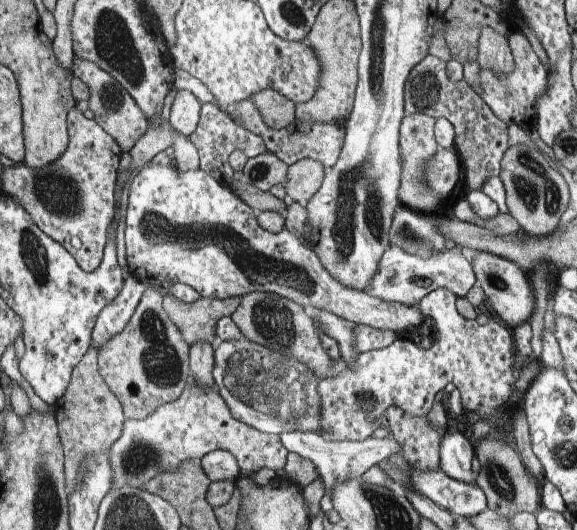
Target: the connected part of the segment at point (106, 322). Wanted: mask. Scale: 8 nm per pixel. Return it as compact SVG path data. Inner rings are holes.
M130 275L125 279L125 286L121 287L120 295L113 299L109 306L106 306L96 322L96 327L92 332L93 347L99 350L101 345L105 345L113 335L121 333L129 319L133 316L137 305L139 305L143 293L154 285L147 281L140 281Z

